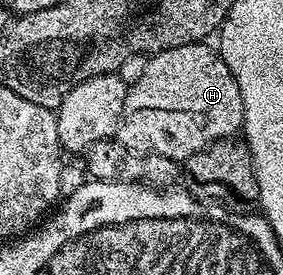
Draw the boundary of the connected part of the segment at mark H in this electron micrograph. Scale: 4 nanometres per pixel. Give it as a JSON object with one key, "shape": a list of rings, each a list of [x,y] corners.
{"shape":[[[186,44],[176,49],[161,51],[159,55],[149,56],[148,69],[144,69],[144,77],[129,84],[124,101],[124,113],[116,137],[133,151],[162,155],[168,161],[185,161],[219,139],[237,136],[243,130],[245,121],[240,85],[221,54],[210,45],[202,50],[198,44]]]}

